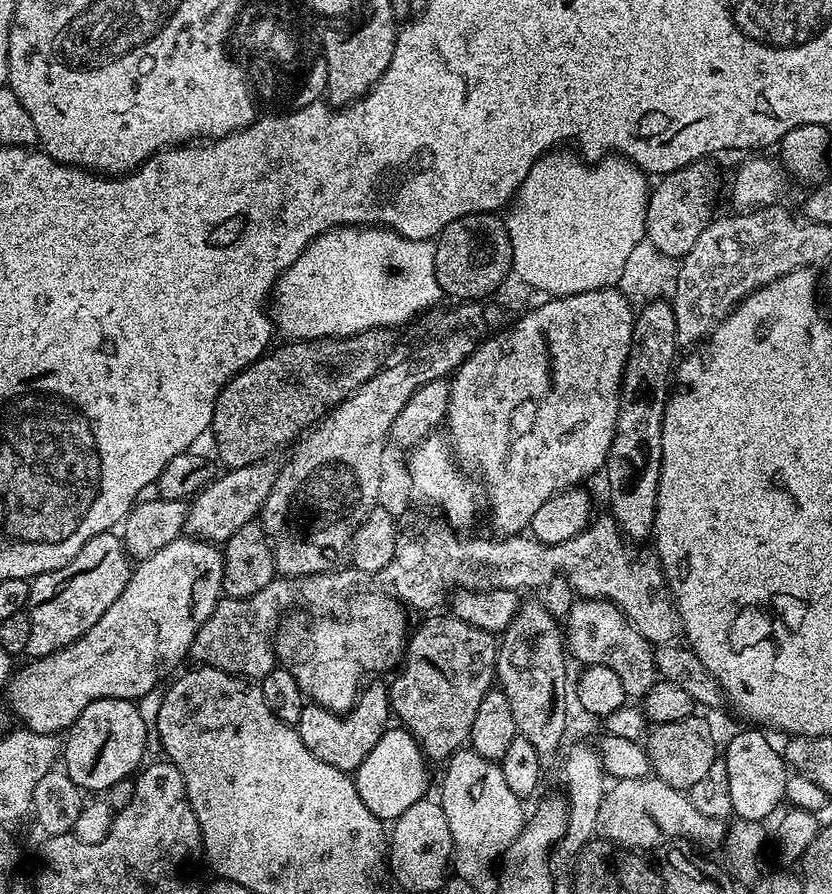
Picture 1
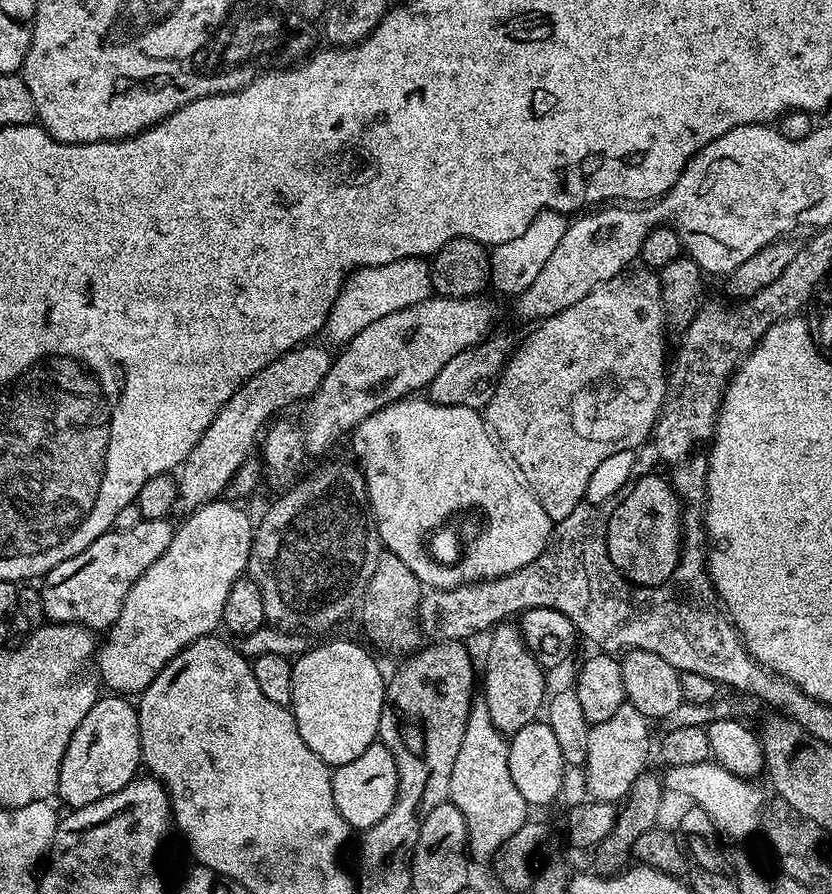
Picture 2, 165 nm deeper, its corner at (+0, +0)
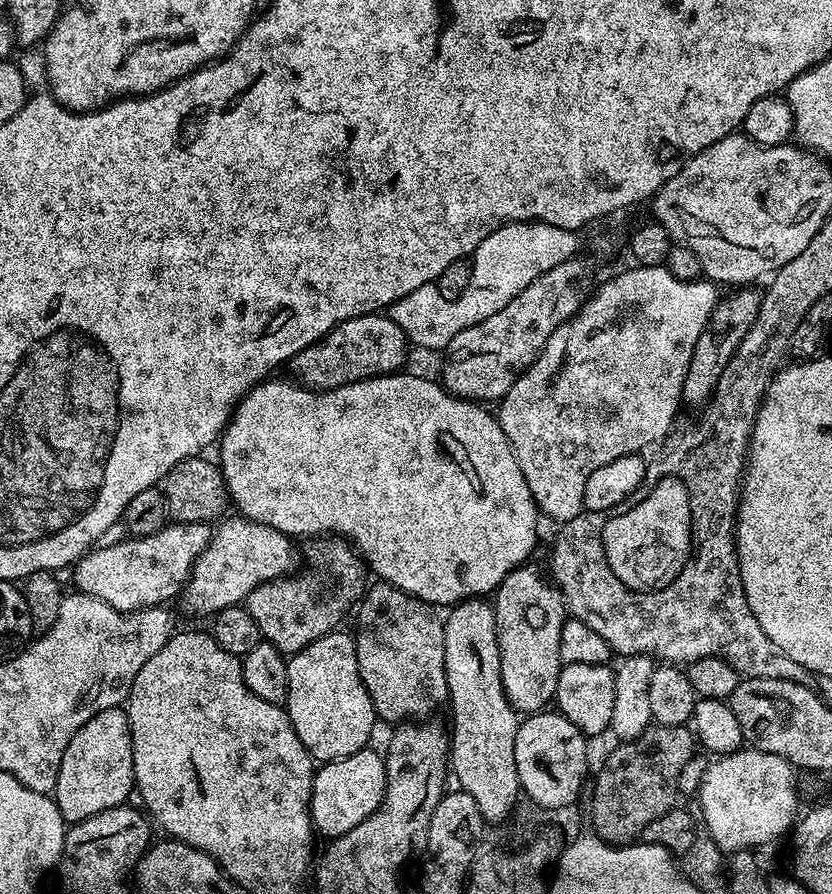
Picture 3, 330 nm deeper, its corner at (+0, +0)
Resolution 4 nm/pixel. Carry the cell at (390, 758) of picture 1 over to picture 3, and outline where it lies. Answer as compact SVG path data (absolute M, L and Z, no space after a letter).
M366 747L358 754L341 760L329 760L323 766L315 769L312 777L312 826L319 835L321 832L324 838L341 836L346 834L346 830L354 830L354 826L358 826L358 822L370 818L370 814L374 814L374 810L378 810L384 797L388 775L384 769L385 757L381 753L379 756L378 753L372 751L371 747Z

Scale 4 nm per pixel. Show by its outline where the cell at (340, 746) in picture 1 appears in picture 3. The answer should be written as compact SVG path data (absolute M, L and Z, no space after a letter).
M344 630L330 632L288 660L286 711L313 761L341 760L369 747L368 739L378 717L360 677L356 642L349 633L347 636Z

